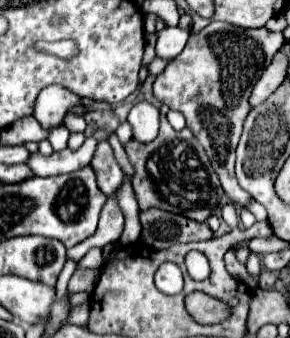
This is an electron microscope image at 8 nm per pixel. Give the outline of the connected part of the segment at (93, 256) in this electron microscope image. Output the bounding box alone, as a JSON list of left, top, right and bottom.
[78,248,102,268]

